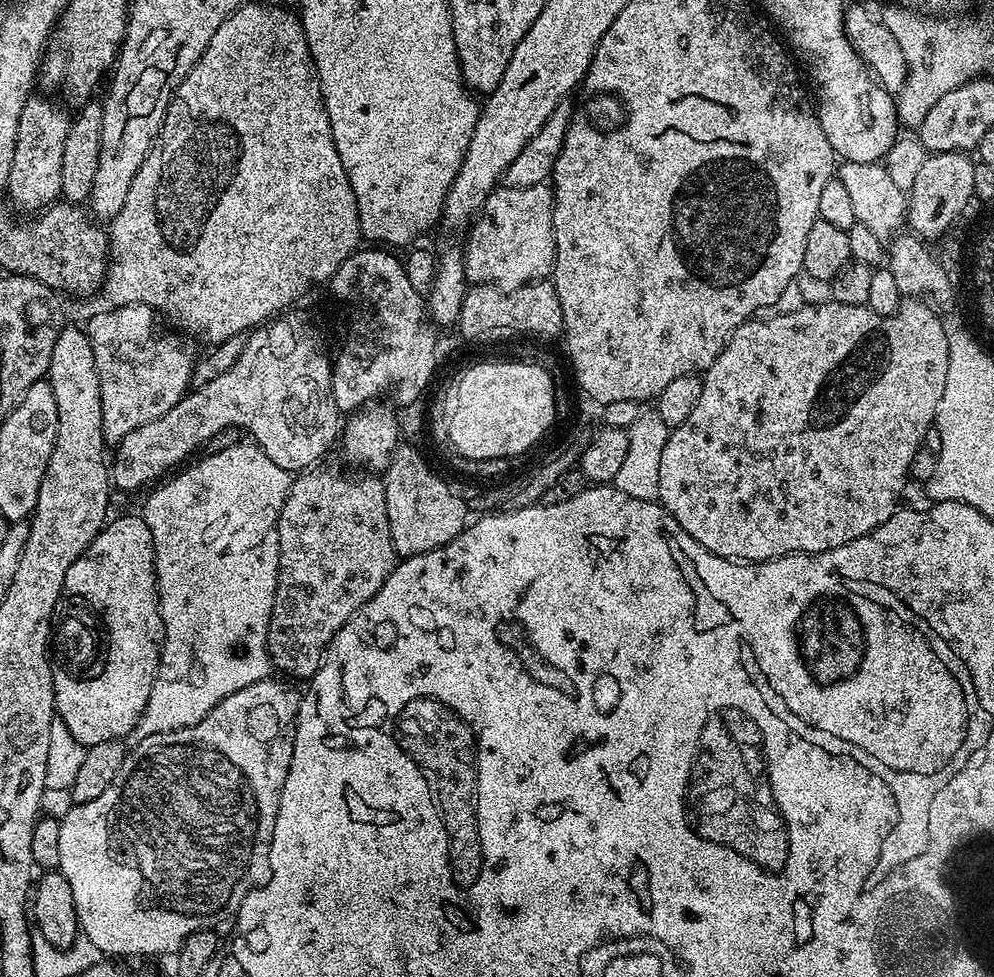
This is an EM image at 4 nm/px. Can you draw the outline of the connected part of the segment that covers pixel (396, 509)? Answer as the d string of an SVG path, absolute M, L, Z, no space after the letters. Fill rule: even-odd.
M407 442L393 452L382 479L386 494L386 514L390 518L390 536L397 557L426 554L446 546L470 523L470 508L463 498L428 465L428 460Z

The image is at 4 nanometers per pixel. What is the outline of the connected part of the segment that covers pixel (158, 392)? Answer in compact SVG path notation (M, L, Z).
M121 304L107 310L94 313L86 323L86 331L100 379L104 442L115 446L130 430L162 418L186 395L194 357L189 341L179 331L164 332L148 304Z

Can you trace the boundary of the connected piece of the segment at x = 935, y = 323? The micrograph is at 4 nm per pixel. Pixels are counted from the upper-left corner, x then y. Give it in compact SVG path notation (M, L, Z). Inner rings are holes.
M919 298L905 299L901 303L900 308L890 316L874 314L874 310L870 310L867 304L846 306L835 302L827 303L808 304L805 308L796 308L793 312L784 312L781 316L772 316L769 320L753 318L742 326L738 326L738 330L734 330L734 334L728 339L724 349L718 354L718 358L714 358L714 362L710 365L707 372L703 373L704 385L702 386L702 395L698 397L698 406L694 406L694 410L690 413L690 418L686 418L686 422L682 422L682 426L671 429L668 433L666 447L662 450L662 463L658 465L658 503L672 515L678 522L678 526L682 526L682 530L686 530L686 534L690 534L690 538L694 538L694 542L706 546L706 550L710 550L716 556L724 556L727 560L735 560L737 562L759 562L761 560L773 560L779 556L825 552L826 550L834 550L838 546L846 546L846 542L854 542L854 538L862 538L866 534L870 534L878 526L886 523L898 511L898 505L901 503L901 501L899 502L900 495L903 494L904 487L910 484L912 463L924 447L926 430L936 423L938 402L942 402L942 390L946 390L946 370L950 366L950 350L948 349L949 329L947 327L944 328L943 322L940 321L940 316L936 313L939 311L931 303Z

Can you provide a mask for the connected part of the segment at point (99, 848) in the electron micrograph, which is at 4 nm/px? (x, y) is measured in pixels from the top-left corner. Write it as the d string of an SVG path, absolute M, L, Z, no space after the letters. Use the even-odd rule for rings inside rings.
M269 678L267 680L259 680L250 686L246 686L242 690L238 690L234 694L230 694L226 698L222 698L222 702L218 702L218 706L214 706L214 710L210 710L210 714L206 714L206 718L202 718L202 722L195 724L193 728L183 728L182 730L174 730L173 732L163 732L162 734L154 734L153 736L143 737L139 741L140 745L136 749L129 751L122 762L122 768L118 771L117 777L110 782L110 786L106 787L96 801L86 802L85 804L71 805L71 809L60 820L60 829L58 830L58 858L60 859L59 872L66 878L66 882L70 882L70 891L74 894L74 902L76 903L76 913L80 915L80 927L83 935L97 948L105 957L108 958L124 958L120 956L168 956L179 953L180 948L186 942L186 938L190 938L190 934L195 932L207 932L215 929L219 920L235 917L237 910L242 906L242 902L246 898L246 894L250 894L265 884L272 877L270 870L270 846L274 838L274 822L278 818L278 806L280 805L280 795L282 794L282 786L286 782L286 774L290 770L290 762L294 754L294 738L296 737L296 719L300 717L301 693L295 692L292 688L287 688L283 684L283 679L275 680Z

